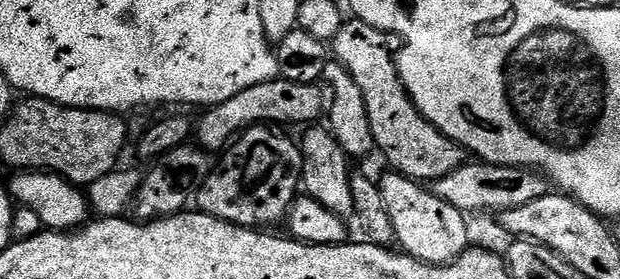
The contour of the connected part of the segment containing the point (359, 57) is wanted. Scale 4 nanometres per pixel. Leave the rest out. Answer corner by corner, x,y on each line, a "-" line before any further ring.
349,18
331,42
332,55
355,78
367,102
367,118
371,118
371,134
376,151
385,155
388,167
411,180
432,182
459,170
467,153
461,145
447,138
420,112
397,72
394,49
389,49
390,33
380,32
367,22

